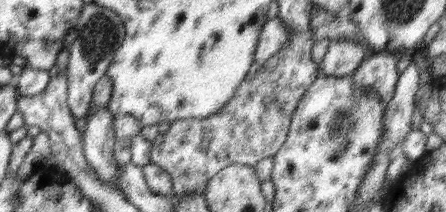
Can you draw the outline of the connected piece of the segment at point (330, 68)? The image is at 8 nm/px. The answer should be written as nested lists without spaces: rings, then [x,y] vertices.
[[[352,39],[331,41],[318,67],[319,75],[343,77],[351,75],[366,57],[366,47]]]

